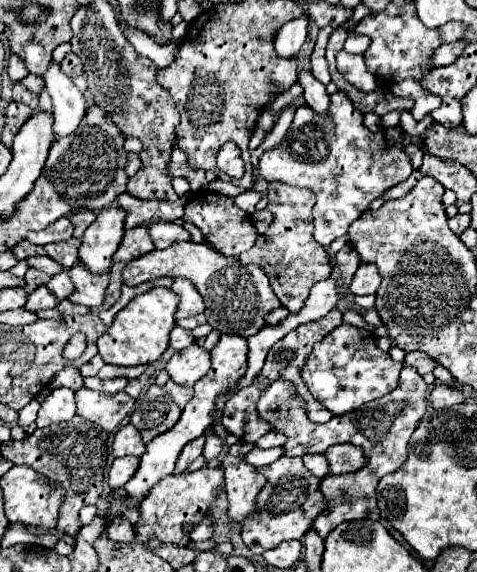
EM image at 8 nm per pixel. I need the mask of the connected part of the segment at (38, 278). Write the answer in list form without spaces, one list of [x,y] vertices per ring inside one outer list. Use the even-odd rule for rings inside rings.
[[[29,268],[27,274],[25,274],[25,292],[31,294],[37,286],[45,284],[47,280],[49,280],[49,276],[45,276],[43,272],[39,272],[39,270],[35,270],[35,268]]]

